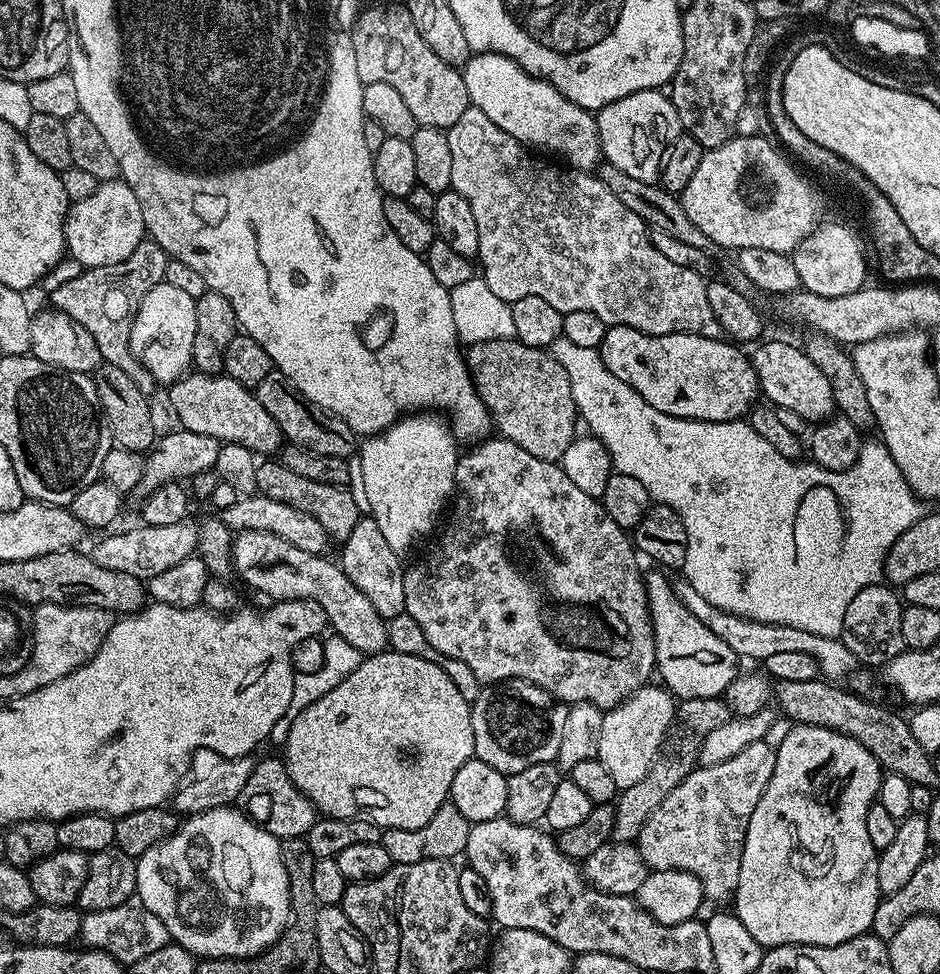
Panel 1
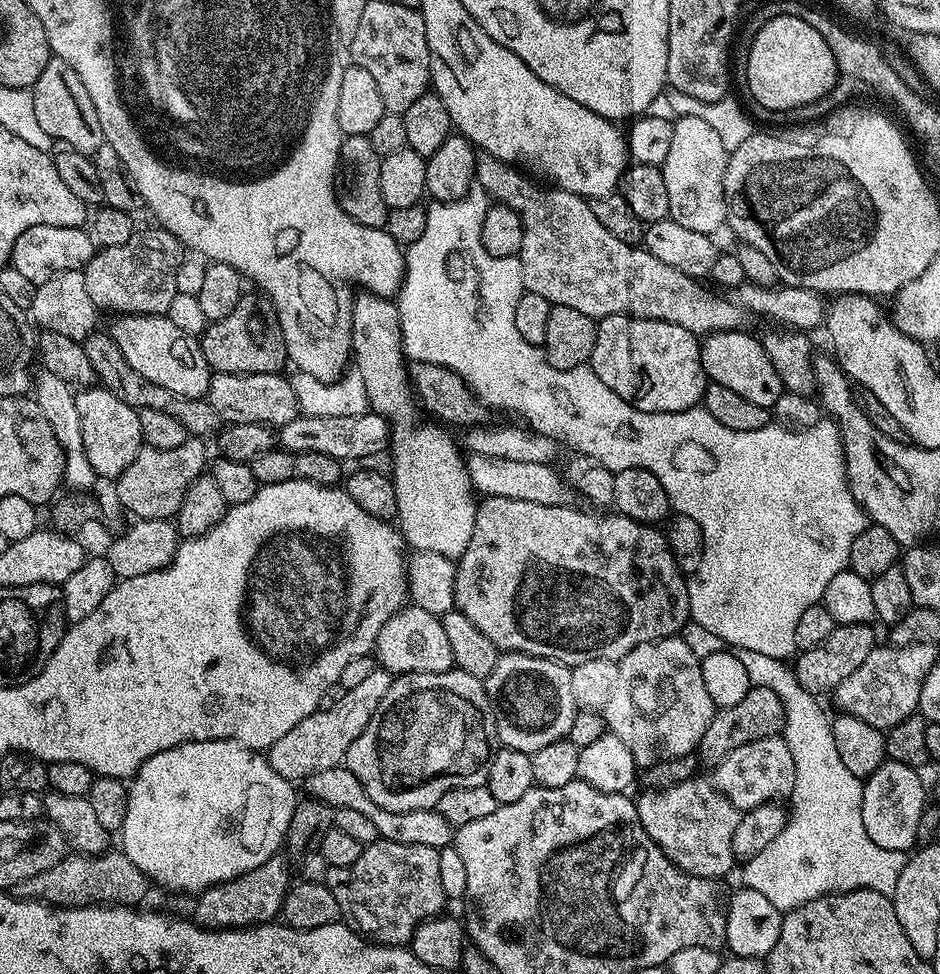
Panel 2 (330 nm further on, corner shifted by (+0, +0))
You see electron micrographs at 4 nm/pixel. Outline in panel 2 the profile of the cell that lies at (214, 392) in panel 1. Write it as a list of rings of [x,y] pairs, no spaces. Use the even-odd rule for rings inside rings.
[[[120,314],[112,325],[106,328],[108,335],[118,342],[118,350],[126,357],[126,362],[142,374],[142,378],[150,378],[157,386],[163,386],[179,396],[191,400],[207,397],[208,387],[213,378],[213,371],[206,362],[206,354],[202,354],[202,346],[195,336],[180,333],[178,326],[170,322],[167,315],[129,316]]]

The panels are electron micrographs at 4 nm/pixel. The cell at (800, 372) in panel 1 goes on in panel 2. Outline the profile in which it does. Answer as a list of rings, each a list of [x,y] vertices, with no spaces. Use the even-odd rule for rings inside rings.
[[[748,330],[708,333],[700,345],[700,361],[709,381],[727,386],[742,394],[742,398],[747,398],[763,408],[772,410],[779,396],[784,393],[782,379],[778,376],[778,371],[774,370],[762,340],[752,337]]]

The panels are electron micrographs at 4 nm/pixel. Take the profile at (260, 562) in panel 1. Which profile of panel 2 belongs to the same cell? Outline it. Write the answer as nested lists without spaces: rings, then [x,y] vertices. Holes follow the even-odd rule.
[[[405,606],[390,617],[376,639],[375,659],[379,667],[393,674],[425,672],[438,674],[453,671],[450,641],[446,638],[439,615],[427,613],[415,606]]]

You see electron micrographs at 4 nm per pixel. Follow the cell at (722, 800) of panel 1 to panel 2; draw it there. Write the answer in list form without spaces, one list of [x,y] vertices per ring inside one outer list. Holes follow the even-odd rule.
[[[767,736],[758,742],[738,746],[738,750],[730,750],[730,754],[726,754],[726,758],[715,765],[714,772],[716,789],[737,810],[751,810],[769,802],[779,801],[779,796],[787,797],[791,793],[796,781],[794,754],[780,736]]]

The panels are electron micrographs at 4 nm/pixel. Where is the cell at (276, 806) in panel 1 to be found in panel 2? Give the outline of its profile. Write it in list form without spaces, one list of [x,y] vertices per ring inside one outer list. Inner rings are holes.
[[[337,766],[330,770],[318,770],[313,776],[308,777],[306,781],[308,787],[307,795],[316,800],[323,801],[324,804],[330,805],[334,810],[345,808],[346,810],[359,810],[361,814],[366,814],[374,826],[378,826],[381,837],[394,842],[403,844],[413,844],[414,846],[430,846],[437,850],[449,847],[454,840],[454,829],[442,814],[430,808],[422,810],[410,810],[409,812],[395,812],[386,810],[366,794],[362,782],[350,774],[350,770],[343,766]]]

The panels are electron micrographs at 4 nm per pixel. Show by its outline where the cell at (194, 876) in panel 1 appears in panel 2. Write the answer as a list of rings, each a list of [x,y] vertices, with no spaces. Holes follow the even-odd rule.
[[[188,740],[184,744],[174,746],[170,750],[162,750],[154,754],[139,768],[135,776],[131,777],[128,784],[128,805],[126,806],[126,822],[122,829],[124,844],[122,851],[142,870],[149,881],[165,884],[168,888],[177,888],[178,891],[199,894],[205,888],[213,888],[215,884],[221,884],[227,880],[238,878],[266,862],[272,856],[281,851],[288,835],[290,818],[294,814],[298,803],[298,795],[294,789],[293,781],[282,778],[270,766],[267,755],[261,754],[257,749],[248,748],[238,740]]]

